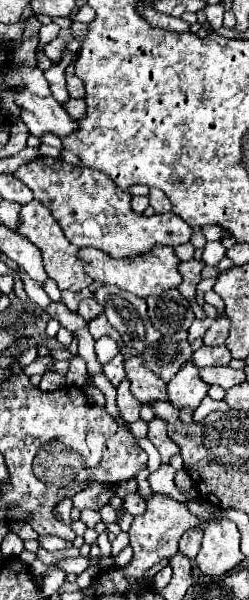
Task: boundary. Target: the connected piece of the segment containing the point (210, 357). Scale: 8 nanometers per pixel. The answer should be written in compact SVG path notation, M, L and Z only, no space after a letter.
M201 346L197 352L193 352L193 362L199 368L205 366L227 366L231 362L231 352L227 350L227 346Z

